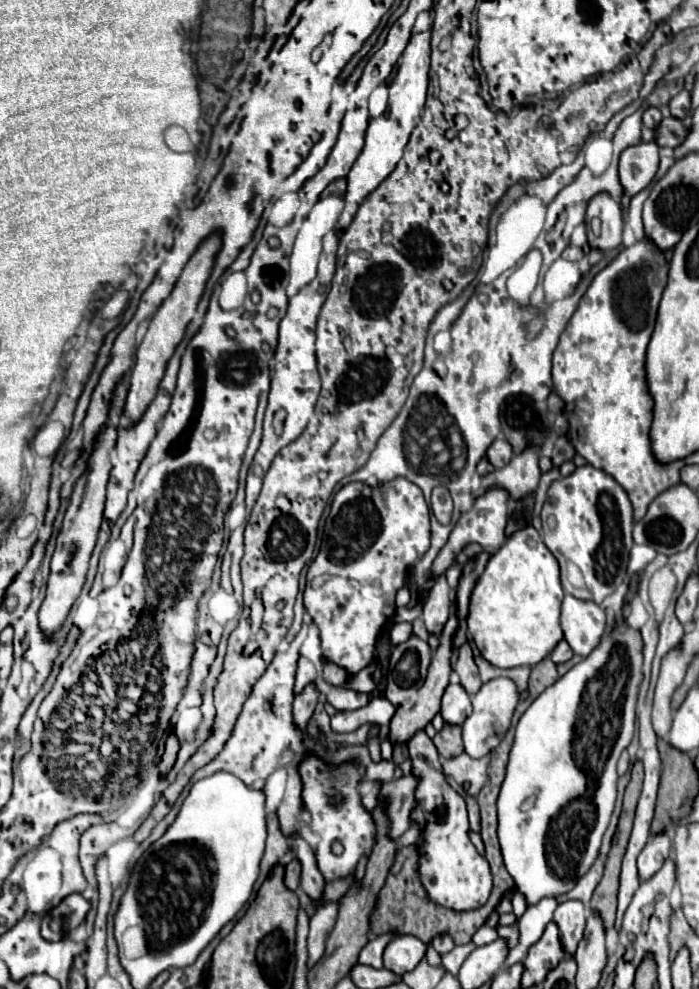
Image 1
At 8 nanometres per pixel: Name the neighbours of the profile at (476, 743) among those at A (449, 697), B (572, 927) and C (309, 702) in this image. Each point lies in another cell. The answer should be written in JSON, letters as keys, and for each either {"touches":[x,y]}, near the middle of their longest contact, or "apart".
{"A":{"touches":[471,710]},"B":"apart","C":"apart"}

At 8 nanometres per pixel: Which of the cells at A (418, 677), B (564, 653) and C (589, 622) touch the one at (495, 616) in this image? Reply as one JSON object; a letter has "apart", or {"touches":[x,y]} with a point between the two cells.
{"A":"apart","B":{"touches":[555,647]},"C":{"touches":[560,616]}}

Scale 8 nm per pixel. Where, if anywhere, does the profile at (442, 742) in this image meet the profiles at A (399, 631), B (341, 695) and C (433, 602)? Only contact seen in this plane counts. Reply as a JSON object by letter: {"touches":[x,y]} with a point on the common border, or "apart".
{"A":"apart","B":"apart","C":"apart"}

